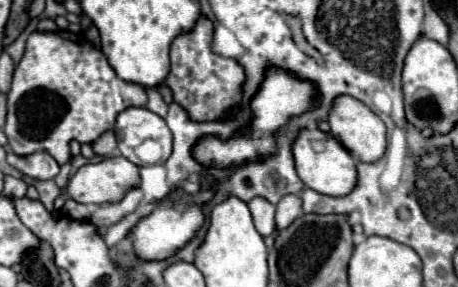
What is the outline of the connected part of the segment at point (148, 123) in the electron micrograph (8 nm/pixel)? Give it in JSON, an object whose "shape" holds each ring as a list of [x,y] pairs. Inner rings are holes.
{"shape":[[[129,107],[117,115],[115,123],[117,149],[131,163],[139,165],[139,157],[135,155],[135,147],[147,139],[155,139],[163,147],[163,161],[171,155],[173,135],[167,123],[145,107]]]}

